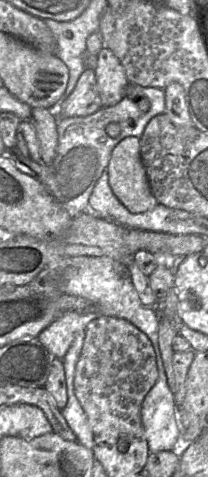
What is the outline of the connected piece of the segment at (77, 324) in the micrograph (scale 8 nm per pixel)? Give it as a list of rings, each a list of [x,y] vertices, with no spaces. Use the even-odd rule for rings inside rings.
[[[63,312],[40,332],[38,339],[54,357],[62,359],[76,335],[99,316],[103,315],[94,312]]]

